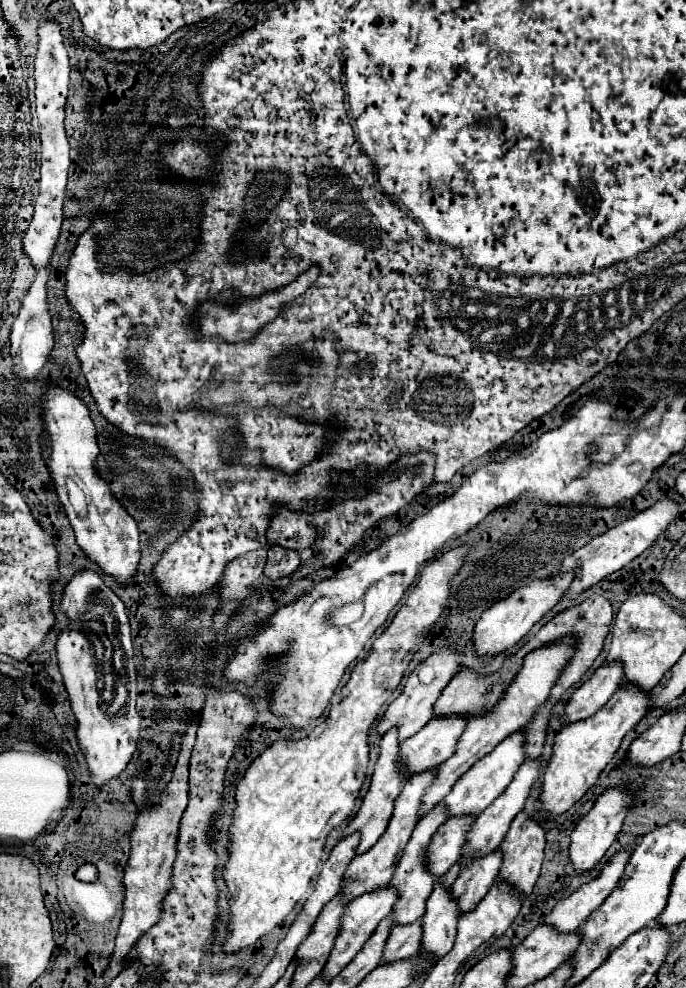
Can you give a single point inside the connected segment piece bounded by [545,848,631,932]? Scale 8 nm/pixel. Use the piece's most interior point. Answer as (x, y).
(569, 914)

